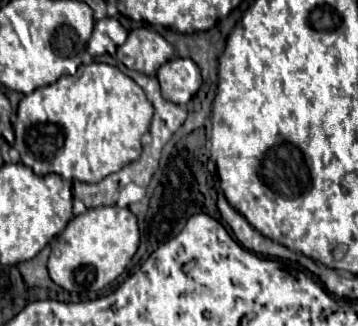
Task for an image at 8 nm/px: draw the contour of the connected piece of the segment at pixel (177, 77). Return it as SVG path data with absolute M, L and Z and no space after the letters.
M174 57L158 69L158 81L164 99L178 105L186 105L196 95L202 77L198 65L192 59Z

